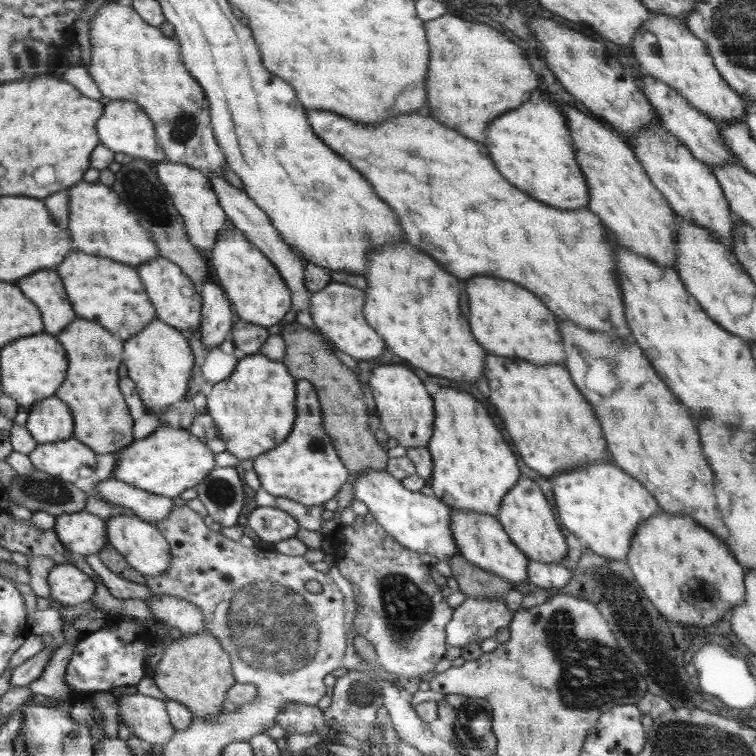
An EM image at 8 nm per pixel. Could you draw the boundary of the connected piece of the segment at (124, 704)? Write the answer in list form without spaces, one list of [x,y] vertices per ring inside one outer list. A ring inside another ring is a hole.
[[[144,694],[123,695],[117,699],[118,715],[131,734],[154,744],[166,744],[175,736],[175,726],[165,701]]]

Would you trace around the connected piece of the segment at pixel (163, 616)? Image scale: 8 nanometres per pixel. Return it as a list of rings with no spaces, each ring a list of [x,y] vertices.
[[[153,594],[151,599],[148,605],[156,622],[178,628],[185,635],[206,632],[202,612],[194,604],[168,594]]]

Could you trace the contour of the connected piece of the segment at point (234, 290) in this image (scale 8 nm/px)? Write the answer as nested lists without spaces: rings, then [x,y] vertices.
[[[234,227],[220,235],[215,248],[207,254],[214,278],[232,302],[238,318],[263,327],[278,324],[290,308],[290,287],[275,263],[255,246],[240,229]]]

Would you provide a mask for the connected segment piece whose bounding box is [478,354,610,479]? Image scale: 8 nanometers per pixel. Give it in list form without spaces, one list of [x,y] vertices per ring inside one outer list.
[[[488,356],[488,370],[478,382],[478,390],[484,392],[494,404],[498,414],[508,426],[512,442],[518,446],[526,466],[552,478],[558,473],[572,471],[594,461],[604,461],[608,448],[590,404],[572,384],[568,370],[562,366],[536,366],[526,360]]]

